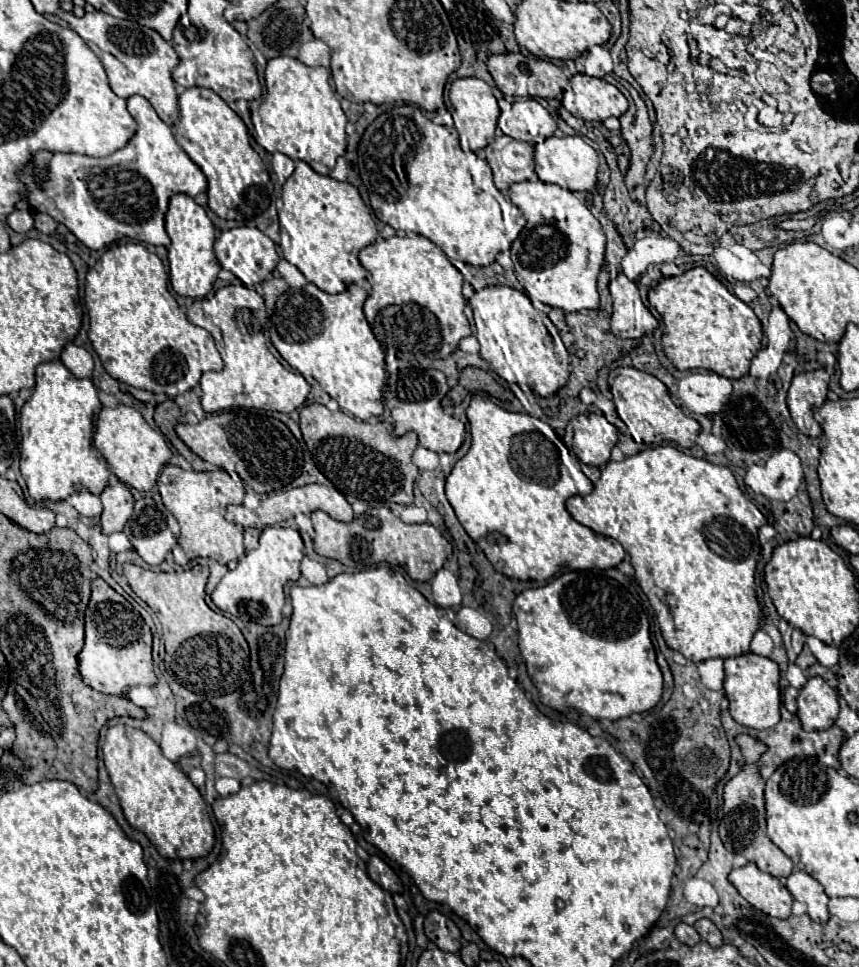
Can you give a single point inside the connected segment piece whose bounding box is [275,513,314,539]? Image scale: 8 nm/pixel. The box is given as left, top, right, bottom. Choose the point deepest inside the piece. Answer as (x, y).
(301, 521)

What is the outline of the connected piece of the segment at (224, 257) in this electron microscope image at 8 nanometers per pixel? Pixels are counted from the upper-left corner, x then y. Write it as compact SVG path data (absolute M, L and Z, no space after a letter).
M237 227L237 229L229 229L221 233L221 237L215 241L215 255L221 267L231 271L247 287L253 287L261 283L263 279L267 279L279 261L275 243L265 233L261 233L257 227Z

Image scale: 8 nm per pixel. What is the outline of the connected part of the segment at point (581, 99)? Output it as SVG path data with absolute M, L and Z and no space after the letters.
M577 73L571 79L571 91L575 95L569 111L585 121L605 121L607 117L621 117L627 111L625 95L605 79Z

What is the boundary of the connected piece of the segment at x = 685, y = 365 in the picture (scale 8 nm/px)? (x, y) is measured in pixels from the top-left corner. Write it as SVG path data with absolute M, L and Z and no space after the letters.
M693 267L677 277L667 277L649 289L649 303L663 319L663 349L679 369L707 369L727 379L749 373L749 363L761 349L761 323L753 309L733 295L705 267Z

